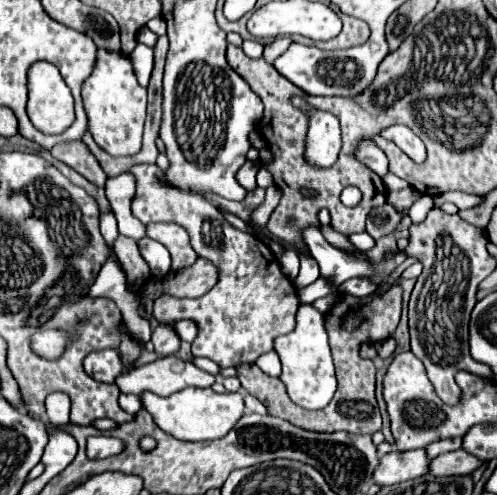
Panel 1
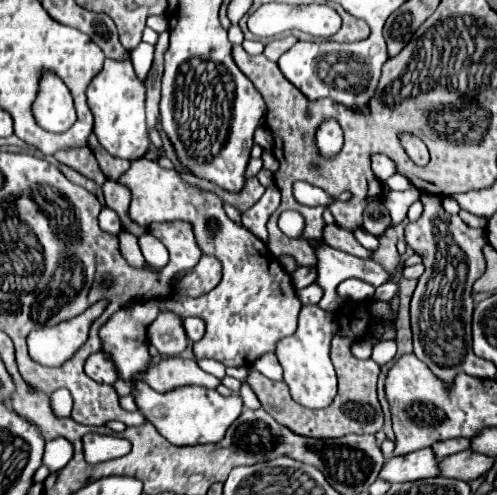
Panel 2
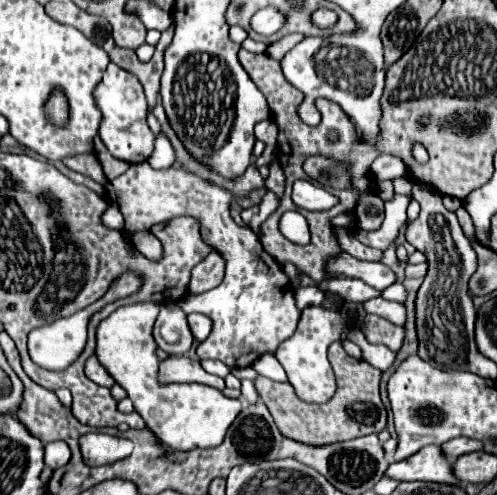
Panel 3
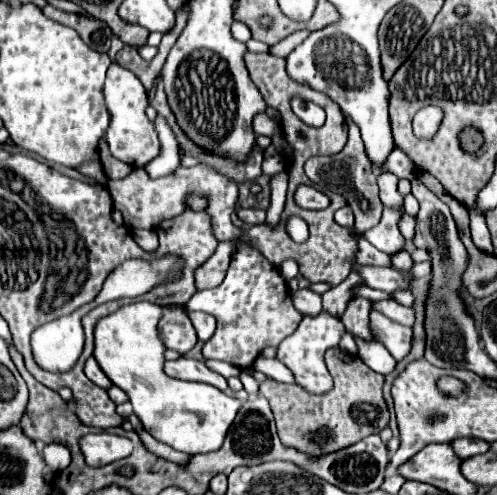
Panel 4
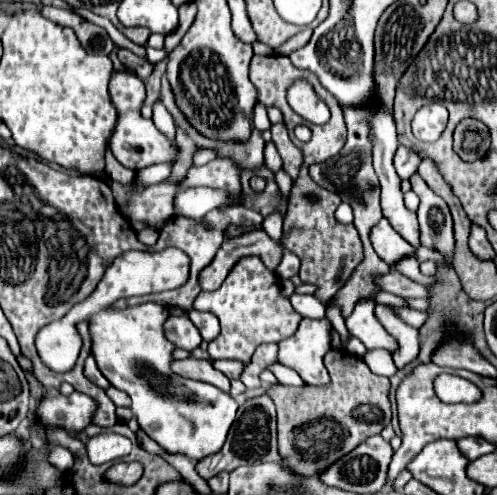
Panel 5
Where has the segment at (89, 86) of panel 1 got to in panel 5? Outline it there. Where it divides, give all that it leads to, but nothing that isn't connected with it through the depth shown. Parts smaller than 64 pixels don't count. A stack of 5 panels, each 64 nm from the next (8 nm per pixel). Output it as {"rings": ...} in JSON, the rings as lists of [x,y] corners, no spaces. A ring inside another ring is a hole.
{"rings":[[[113,72],[108,88],[112,102],[116,104],[116,110],[118,110],[118,124],[116,124],[116,130],[110,138],[110,150],[116,156],[116,160],[134,172],[148,168],[152,164],[160,164],[160,162],[172,162],[174,164],[178,160],[176,142],[170,142],[154,126],[152,120],[146,120],[140,116],[140,110],[146,97],[145,85],[141,79],[130,72]]]}

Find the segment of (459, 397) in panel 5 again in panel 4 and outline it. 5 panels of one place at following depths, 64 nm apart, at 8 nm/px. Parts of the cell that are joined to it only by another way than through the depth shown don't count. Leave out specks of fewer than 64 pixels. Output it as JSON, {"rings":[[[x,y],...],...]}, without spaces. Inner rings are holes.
{"rings":[[[444,376],[438,382],[438,388],[440,388],[440,392],[444,396],[460,396],[464,392],[464,386],[466,386],[464,382],[460,382],[460,380],[452,378],[452,376]]]}

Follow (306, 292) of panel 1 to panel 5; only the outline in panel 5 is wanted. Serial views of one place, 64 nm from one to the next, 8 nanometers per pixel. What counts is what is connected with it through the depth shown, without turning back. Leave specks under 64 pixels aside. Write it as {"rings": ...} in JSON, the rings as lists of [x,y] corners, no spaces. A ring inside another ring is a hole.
{"rings":[[[292,294],[290,302],[294,306],[294,310],[302,316],[310,316],[310,318],[324,318],[326,308],[322,306],[320,300],[316,300],[316,296],[304,296],[304,294]]]}

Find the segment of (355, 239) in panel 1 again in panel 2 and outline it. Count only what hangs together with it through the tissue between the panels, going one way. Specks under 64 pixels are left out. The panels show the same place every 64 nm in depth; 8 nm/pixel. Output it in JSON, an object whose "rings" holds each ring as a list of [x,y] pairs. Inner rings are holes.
{"rings":[[[356,230],[354,236],[356,236],[356,240],[358,240],[364,248],[368,248],[368,250],[376,250],[378,244],[380,244],[380,242],[378,242],[378,236],[368,234],[368,232],[358,232],[358,230]]]}

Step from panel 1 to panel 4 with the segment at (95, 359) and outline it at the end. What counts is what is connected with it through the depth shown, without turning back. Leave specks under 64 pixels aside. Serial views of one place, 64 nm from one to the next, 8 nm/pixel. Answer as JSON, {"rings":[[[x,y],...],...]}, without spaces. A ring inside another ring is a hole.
{"rings":[[[88,358],[88,360],[86,360],[84,374],[86,374],[96,386],[100,386],[100,388],[104,388],[104,390],[108,390],[108,388],[112,386],[112,382],[106,378],[106,374],[102,372],[102,368],[98,366],[98,362],[96,362],[94,358]]]}

